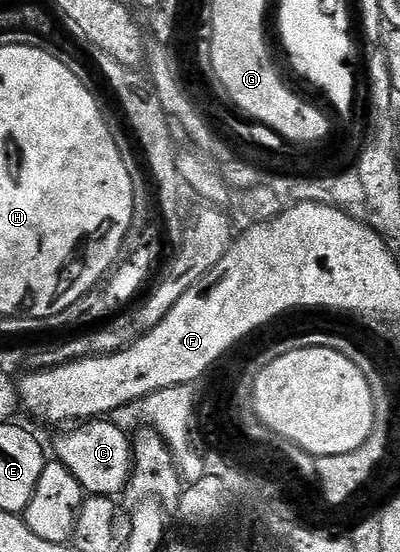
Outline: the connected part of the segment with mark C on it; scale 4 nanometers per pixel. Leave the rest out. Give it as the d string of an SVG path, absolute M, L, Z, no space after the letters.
M85 421L80 425L70 426L57 439L56 462L67 465L81 488L89 495L107 495L117 497L124 492L129 484L129 477L133 469L133 445L130 436L123 429L117 429L110 421Z

